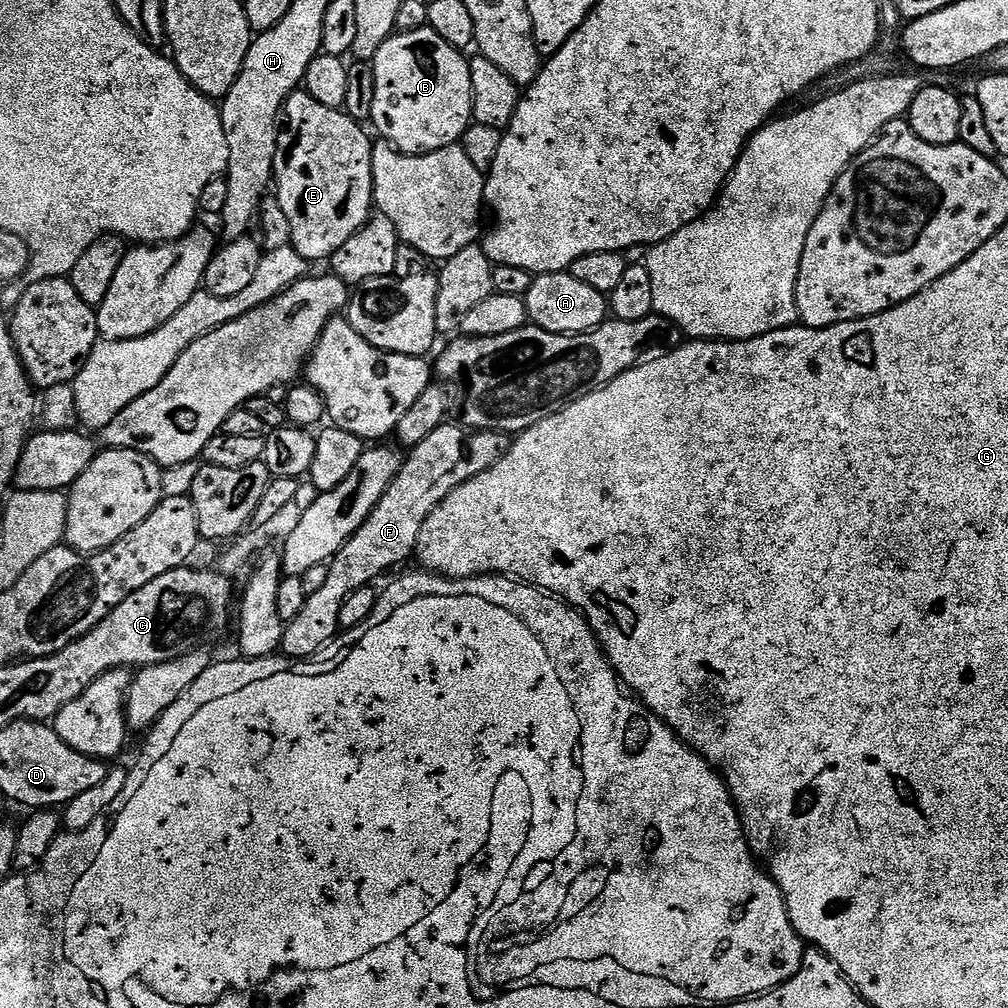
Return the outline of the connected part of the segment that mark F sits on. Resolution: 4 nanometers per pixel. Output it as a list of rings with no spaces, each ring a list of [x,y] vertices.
[[[446,422],[442,426],[438,426],[438,430],[434,430],[434,434],[430,434],[430,438],[418,442],[418,446],[407,453],[404,464],[398,470],[394,482],[390,482],[386,494],[382,494],[382,502],[378,502],[378,506],[374,506],[370,518],[366,518],[366,522],[362,522],[362,526],[350,537],[346,546],[342,546],[342,550],[338,550],[336,557],[327,565],[328,573],[325,574],[324,581],[321,582],[320,588],[313,587],[309,591],[306,606],[302,606],[298,618],[287,621],[282,645],[283,655],[294,660],[310,660],[323,648],[327,648],[341,631],[338,614],[342,614],[342,602],[346,602],[346,598],[350,598],[350,594],[375,585],[377,583],[375,580],[387,568],[396,568],[399,564],[406,563],[408,559],[411,561],[416,551],[418,534],[422,534],[422,522],[426,522],[426,518],[430,518],[433,510],[453,490],[462,486],[462,482],[470,482],[470,478],[482,474],[487,468],[497,464],[508,452],[510,440],[505,433],[473,430],[461,426],[459,423],[456,423],[457,425],[452,423]]]

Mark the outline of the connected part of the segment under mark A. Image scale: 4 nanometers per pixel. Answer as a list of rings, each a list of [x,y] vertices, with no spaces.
[[[571,271],[539,273],[524,296],[524,305],[529,321],[535,327],[563,336],[594,330],[610,316],[609,297],[594,290],[594,286],[586,286],[586,282],[578,282],[578,278],[574,278]]]

